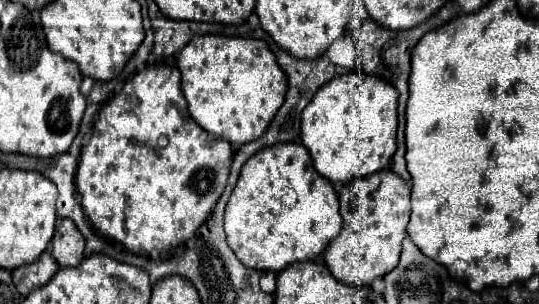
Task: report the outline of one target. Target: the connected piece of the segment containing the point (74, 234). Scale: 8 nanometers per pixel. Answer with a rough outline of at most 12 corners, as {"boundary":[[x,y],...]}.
{"boundary":[[62,219],[52,239],[60,267],[84,259],[84,237],[72,219]]}

